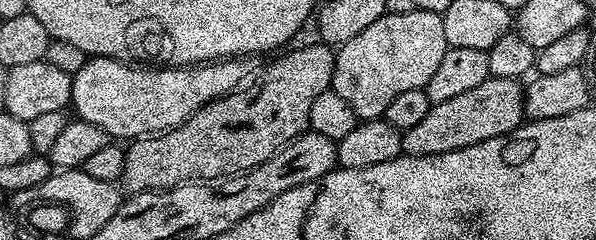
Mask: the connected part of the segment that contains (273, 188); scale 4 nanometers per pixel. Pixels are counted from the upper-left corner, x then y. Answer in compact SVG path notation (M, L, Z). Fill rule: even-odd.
M313 131L301 133L282 148L282 155L275 154L257 169L240 174L244 178L244 214L250 215L266 207L271 201L278 199L278 195L332 172L337 165L335 140Z

